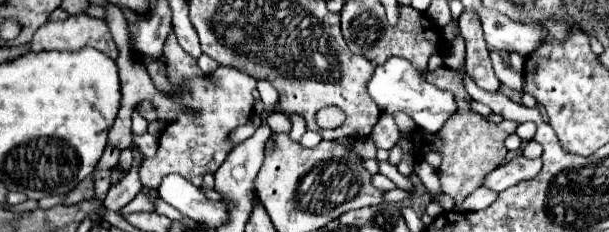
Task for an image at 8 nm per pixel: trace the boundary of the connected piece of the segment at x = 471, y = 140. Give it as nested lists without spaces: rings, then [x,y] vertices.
[[[439,66],[437,70],[427,70],[425,78],[433,86],[437,86],[441,90],[449,90],[457,98],[457,114],[451,114],[449,120],[445,122],[445,126],[437,134],[425,134],[425,130],[421,130],[407,114],[393,114],[393,118],[395,118],[401,134],[411,140],[411,144],[413,144],[411,152],[413,152],[415,160],[423,160],[427,156],[427,152],[439,152],[441,154],[439,178],[441,178],[443,194],[449,194],[455,200],[453,210],[461,212],[465,196],[475,192],[483,184],[485,176],[505,160],[507,150],[505,150],[503,142],[509,134],[515,132],[517,124],[509,122],[509,120],[503,120],[503,122],[495,124],[495,122],[489,122],[485,116],[469,110],[471,96],[465,90],[461,72],[457,72],[453,68],[447,68],[447,66]]]

